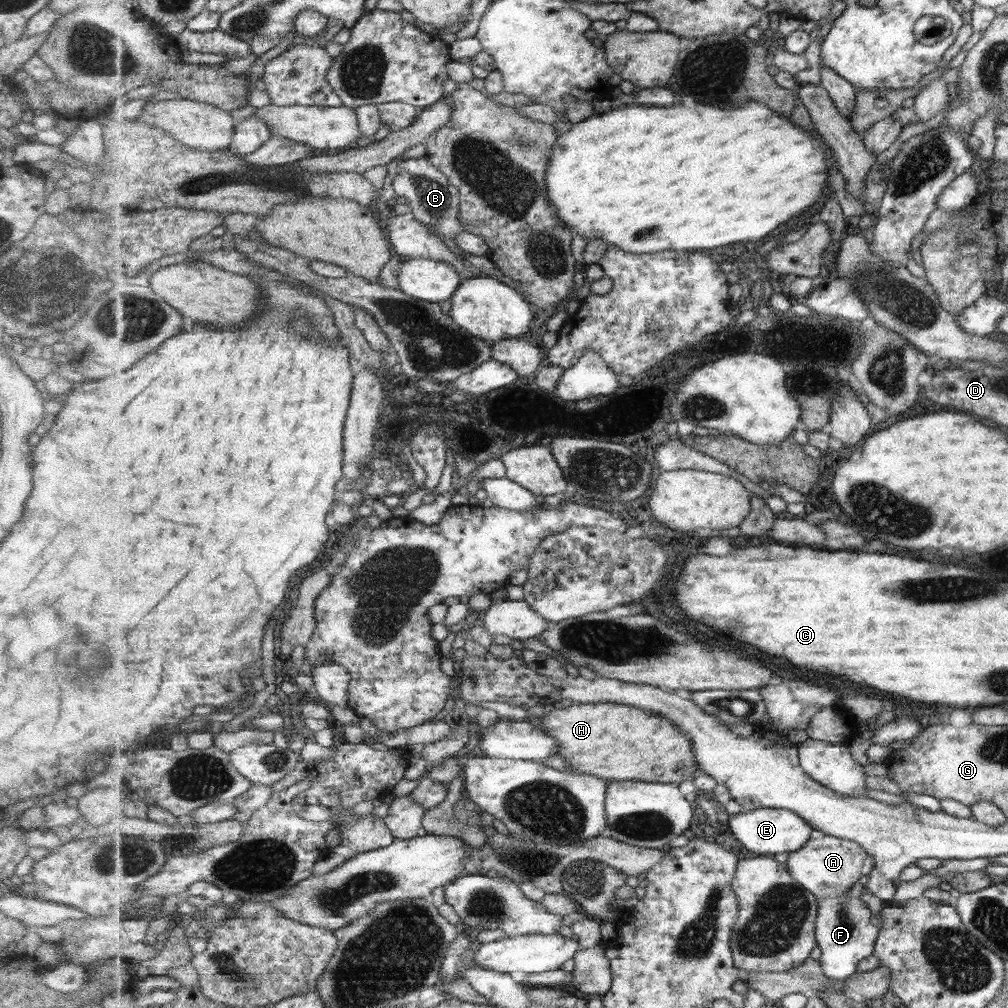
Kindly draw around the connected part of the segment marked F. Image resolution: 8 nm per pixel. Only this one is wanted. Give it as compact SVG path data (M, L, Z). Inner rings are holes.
M841 894L837 898L819 900L816 939L821 950L820 965L836 987L843 986L847 979L859 972L859 964L874 954L880 929L871 922L871 918L873 912L861 898Z

